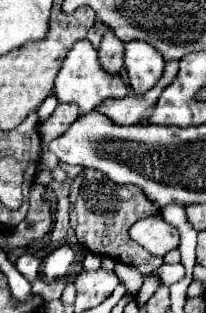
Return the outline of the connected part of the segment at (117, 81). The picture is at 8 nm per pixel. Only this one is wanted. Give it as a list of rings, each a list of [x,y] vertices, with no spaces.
[[[79,40],[75,42],[75,46],[67,52],[67,58],[61,64],[61,70],[55,78],[55,88],[53,94],[59,102],[65,104],[77,104],[81,108],[83,114],[95,110],[105,98],[123,98],[127,94],[127,84],[123,82],[121,76],[107,76],[107,72],[103,72],[103,68],[99,66],[97,60],[97,50],[91,46],[91,42]]]

